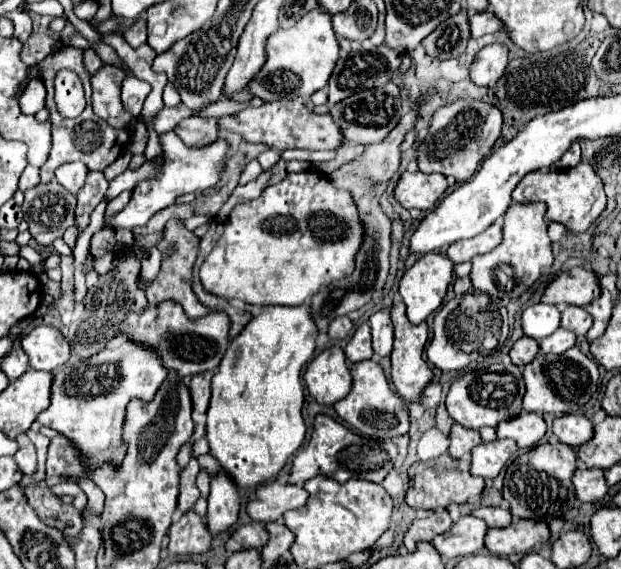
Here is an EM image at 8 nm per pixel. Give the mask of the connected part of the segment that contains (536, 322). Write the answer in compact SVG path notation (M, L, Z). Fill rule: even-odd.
M534 304L522 312L524 334L542 340L560 328L560 310L552 304Z

